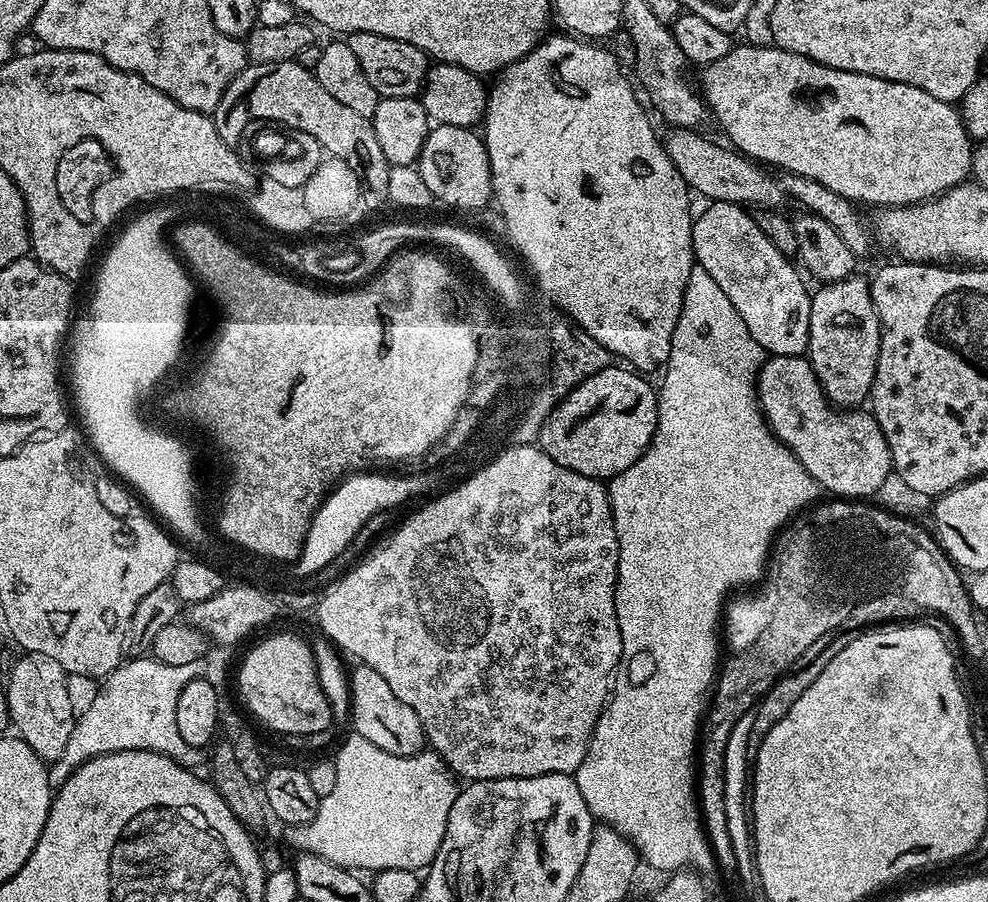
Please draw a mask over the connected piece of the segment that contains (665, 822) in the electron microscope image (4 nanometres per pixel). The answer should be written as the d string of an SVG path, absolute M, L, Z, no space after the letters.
M693 266L690 270L690 282L686 282L686 294L682 298L682 314L678 314L678 326L672 335L668 363L662 372L664 381L658 384L656 402L658 418L654 438L642 454L642 458L638 458L638 462L630 466L630 470L622 470L622 474L613 476L606 484L618 538L618 574L614 606L618 614L618 630L622 634L622 654L610 699L604 705L603 714L598 718L588 753L582 766L578 766L574 779L578 790L582 790L582 798L592 817L601 825L612 828L615 832L622 833L627 840L631 840L639 859L643 863L645 860L650 867L657 868L658 871L664 872L663 874L681 870L705 874L704 872L717 871L718 868L712 847L708 845L708 838L702 827L698 796L694 791L694 761L698 756L698 733L702 727L702 713L706 708L704 699L707 696L709 699L710 689L718 676L718 661L721 656L716 627L720 624L724 595L734 591L735 588L744 588L747 584L755 585L761 579L770 556L770 549L778 533L793 516L805 511L817 499L815 496L821 495L822 492L816 480L810 478L806 466L802 466L802 462L798 462L798 458L791 450L781 444L780 439L772 433L770 426L764 420L764 412L756 398L756 378L760 375L760 367L763 366L765 359L764 348L758 346L754 338L750 338L750 330L746 330L746 322L738 318L734 302L726 298L726 293L720 289L718 282L714 282L714 278L710 278L710 274L706 274L706 270Z

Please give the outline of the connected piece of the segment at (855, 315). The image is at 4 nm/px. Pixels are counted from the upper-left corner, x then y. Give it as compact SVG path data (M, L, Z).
M853 274L833 284L817 287L811 293L810 342L806 353L814 374L828 395L828 401L841 410L852 410L872 394L874 370L880 349L880 313L872 301L869 281Z

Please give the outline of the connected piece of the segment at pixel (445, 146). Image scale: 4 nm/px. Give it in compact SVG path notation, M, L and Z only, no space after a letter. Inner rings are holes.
M435 125L424 140L418 167L422 182L439 203L441 200L452 208L480 208L493 199L490 158L483 139L473 129Z

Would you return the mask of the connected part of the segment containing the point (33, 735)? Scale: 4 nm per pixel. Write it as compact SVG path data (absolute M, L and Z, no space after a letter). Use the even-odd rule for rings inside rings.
M32 654L22 656L13 666L8 686L4 689L15 733L45 762L54 762L64 754L73 733L76 709L67 682L68 675L58 662Z

